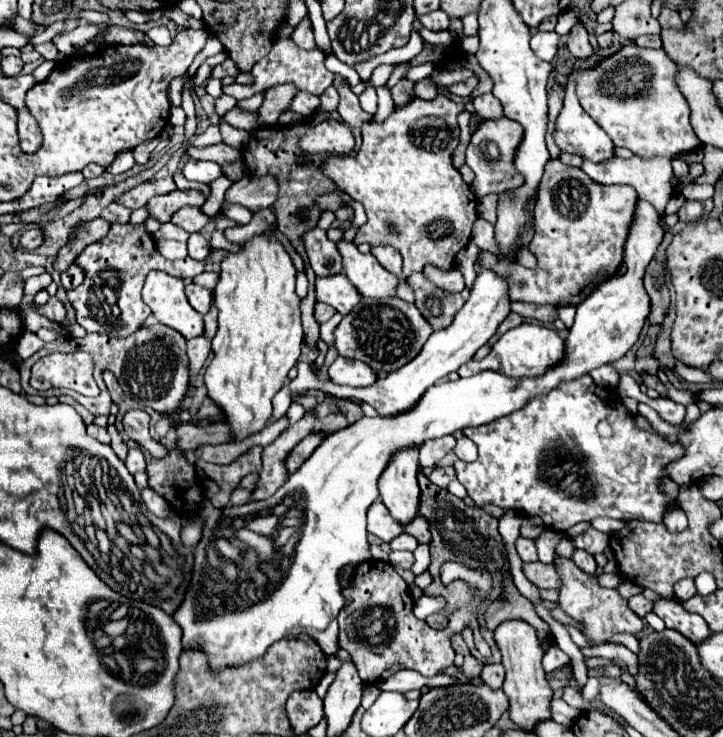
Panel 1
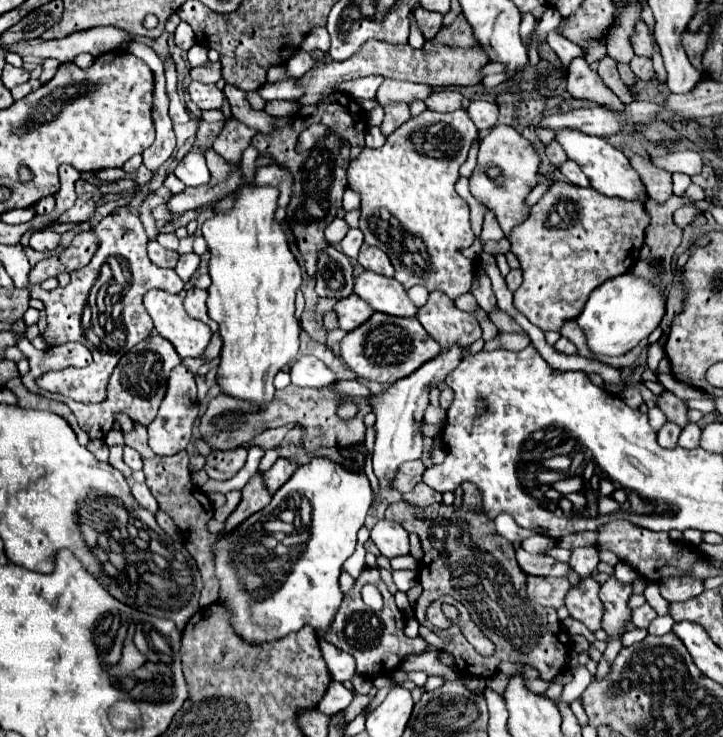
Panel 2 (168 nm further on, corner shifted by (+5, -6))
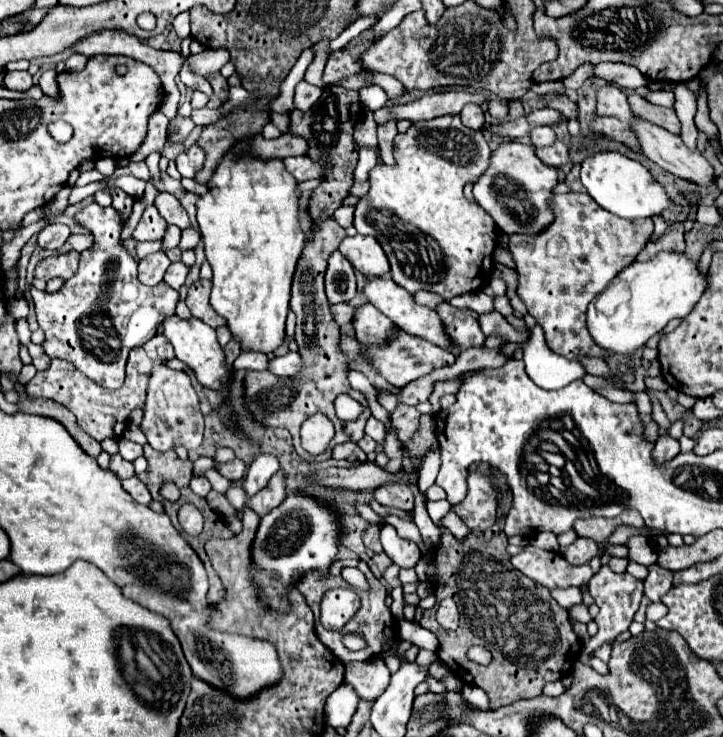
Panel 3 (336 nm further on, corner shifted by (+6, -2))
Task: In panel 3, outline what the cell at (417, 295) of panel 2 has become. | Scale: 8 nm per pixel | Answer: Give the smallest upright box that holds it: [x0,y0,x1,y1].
[414,291,444,309]

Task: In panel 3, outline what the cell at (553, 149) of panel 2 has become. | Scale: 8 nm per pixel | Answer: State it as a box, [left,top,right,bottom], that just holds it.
[530,127,556,147]

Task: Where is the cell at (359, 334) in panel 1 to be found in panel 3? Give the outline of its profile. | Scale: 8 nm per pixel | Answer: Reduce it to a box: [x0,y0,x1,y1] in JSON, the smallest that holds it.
[366,329,456,389]

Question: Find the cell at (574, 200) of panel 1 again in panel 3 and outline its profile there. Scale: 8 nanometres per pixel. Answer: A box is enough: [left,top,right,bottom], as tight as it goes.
[508,193,654,359]

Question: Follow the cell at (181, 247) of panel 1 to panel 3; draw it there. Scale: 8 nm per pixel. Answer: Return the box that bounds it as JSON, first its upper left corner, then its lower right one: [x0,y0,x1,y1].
[138,251,170,287]

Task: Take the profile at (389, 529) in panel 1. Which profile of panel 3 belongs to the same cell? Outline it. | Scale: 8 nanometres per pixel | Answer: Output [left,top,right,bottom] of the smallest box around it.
[380,525,422,569]

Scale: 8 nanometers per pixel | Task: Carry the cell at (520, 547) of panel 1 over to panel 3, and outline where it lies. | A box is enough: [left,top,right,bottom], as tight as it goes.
[510,545,594,589]

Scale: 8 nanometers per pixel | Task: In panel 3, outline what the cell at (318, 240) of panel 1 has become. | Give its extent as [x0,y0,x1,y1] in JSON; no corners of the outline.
[326,253,356,305]

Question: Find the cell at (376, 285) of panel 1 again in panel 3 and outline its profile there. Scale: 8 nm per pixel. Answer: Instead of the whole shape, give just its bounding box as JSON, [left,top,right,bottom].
[364,275,452,351]

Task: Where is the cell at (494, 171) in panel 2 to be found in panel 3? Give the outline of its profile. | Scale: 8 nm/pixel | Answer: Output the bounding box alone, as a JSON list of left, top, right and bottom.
[474,141,558,237]

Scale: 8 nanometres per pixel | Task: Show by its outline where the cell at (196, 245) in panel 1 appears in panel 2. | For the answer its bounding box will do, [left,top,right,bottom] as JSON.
[175,251,201,281]

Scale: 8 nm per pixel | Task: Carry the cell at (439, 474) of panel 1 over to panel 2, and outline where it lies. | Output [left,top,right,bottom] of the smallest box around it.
[403,481,441,507]

